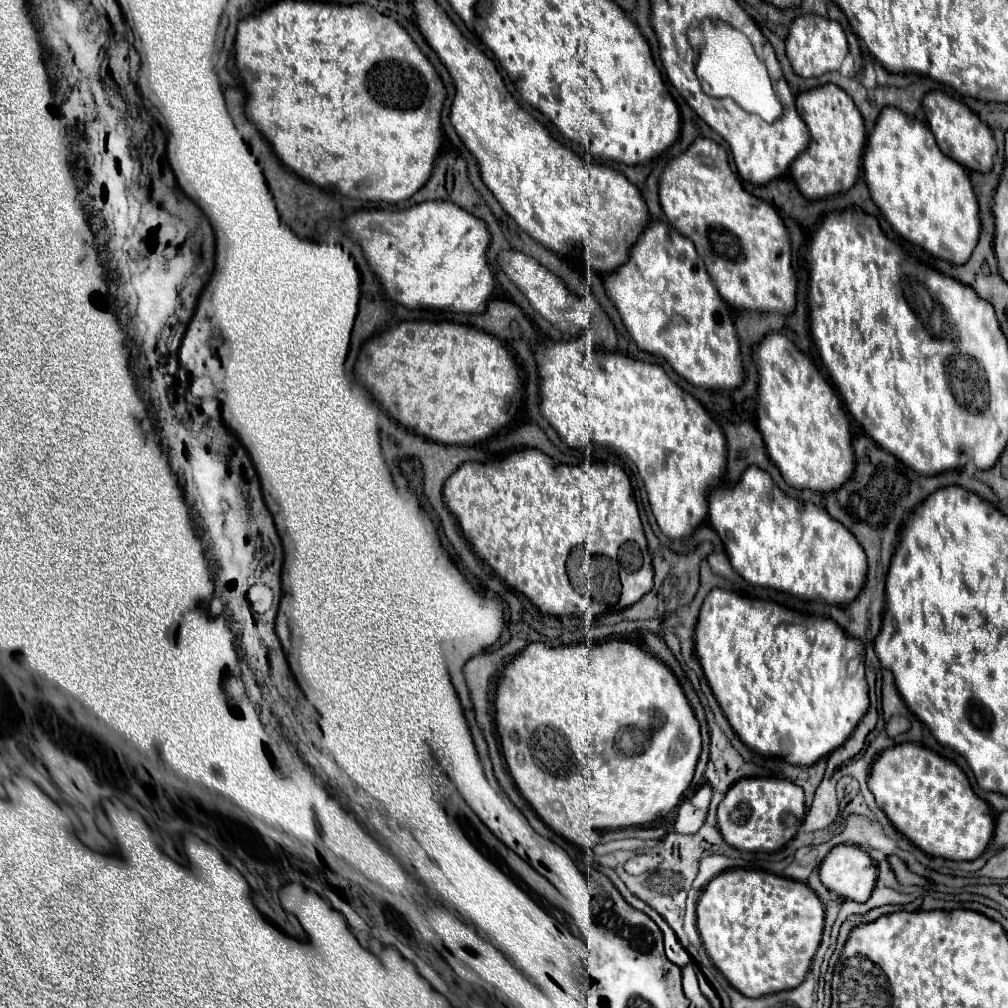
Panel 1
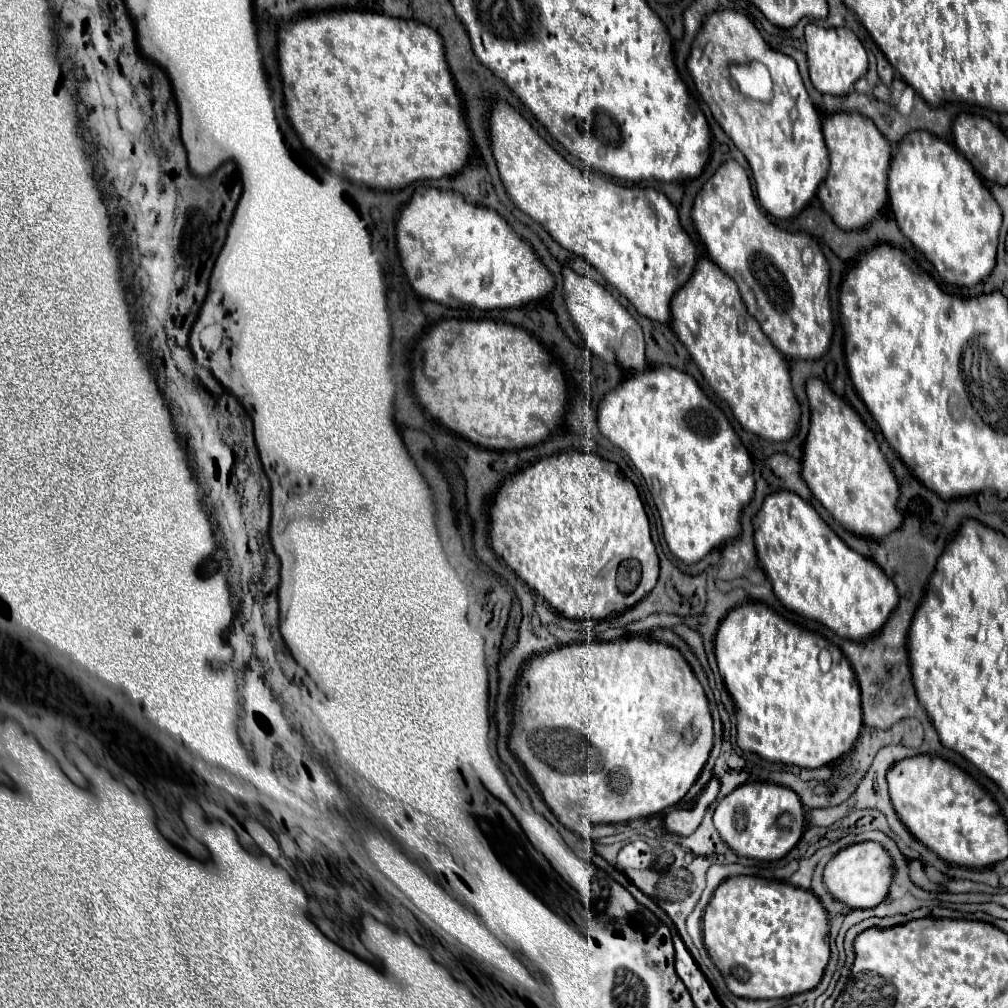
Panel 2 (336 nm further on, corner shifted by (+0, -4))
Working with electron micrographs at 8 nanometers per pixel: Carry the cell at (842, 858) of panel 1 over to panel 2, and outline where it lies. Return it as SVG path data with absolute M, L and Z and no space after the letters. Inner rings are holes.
M863 841L845 847L833 859L829 859L823 871L823 883L827 885L831 895L835 895L835 899L849 905L851 909L871 909L887 897L893 873L895 867L889 853L875 841Z

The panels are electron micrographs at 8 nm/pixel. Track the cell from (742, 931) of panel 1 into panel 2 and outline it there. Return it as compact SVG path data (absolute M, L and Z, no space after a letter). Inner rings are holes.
M745 875L725 879L715 889L703 915L703 937L711 961L721 971L729 991L749 999L791 997L817 987L829 961L829 943L825 943L827 933L827 911L811 891Z

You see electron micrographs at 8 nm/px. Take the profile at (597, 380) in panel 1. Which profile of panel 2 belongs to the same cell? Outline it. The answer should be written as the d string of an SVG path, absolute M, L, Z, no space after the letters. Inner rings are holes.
M667 365L629 375L605 395L599 409L599 431L615 447L623 449L641 471L661 515L663 537L677 559L697 563L713 547L719 549L741 533L743 507L749 505L755 495L753 461L725 413L703 393L691 375Z

